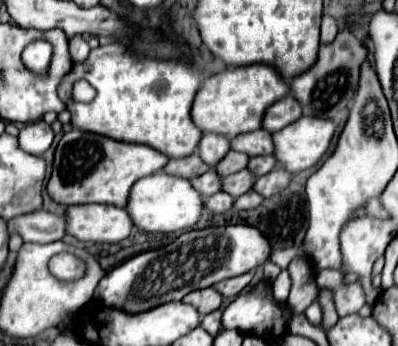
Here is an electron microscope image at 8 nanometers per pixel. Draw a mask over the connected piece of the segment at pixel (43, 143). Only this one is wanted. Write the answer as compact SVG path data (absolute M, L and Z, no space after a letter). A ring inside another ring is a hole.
M36 120L36 122L26 124L18 136L20 148L34 154L34 156L44 154L50 148L52 138L54 138L54 132L52 132L50 124L46 124L44 120Z

